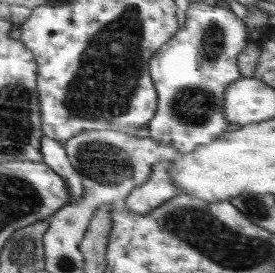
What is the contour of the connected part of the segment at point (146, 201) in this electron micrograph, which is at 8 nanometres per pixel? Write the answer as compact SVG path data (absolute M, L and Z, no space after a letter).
M163 161L153 165L150 177L134 188L123 201L127 210L144 215L181 193L169 174L171 162Z

